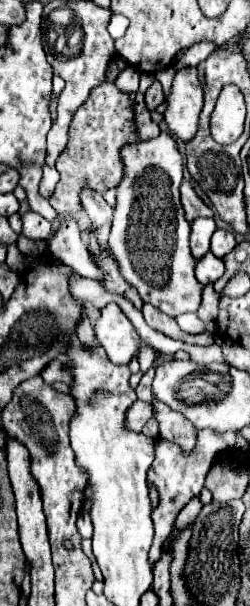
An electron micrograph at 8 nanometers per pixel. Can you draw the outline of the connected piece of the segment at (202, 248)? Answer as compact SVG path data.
M197 218L191 222L191 252L197 260L209 252L209 242L215 228L213 218Z

